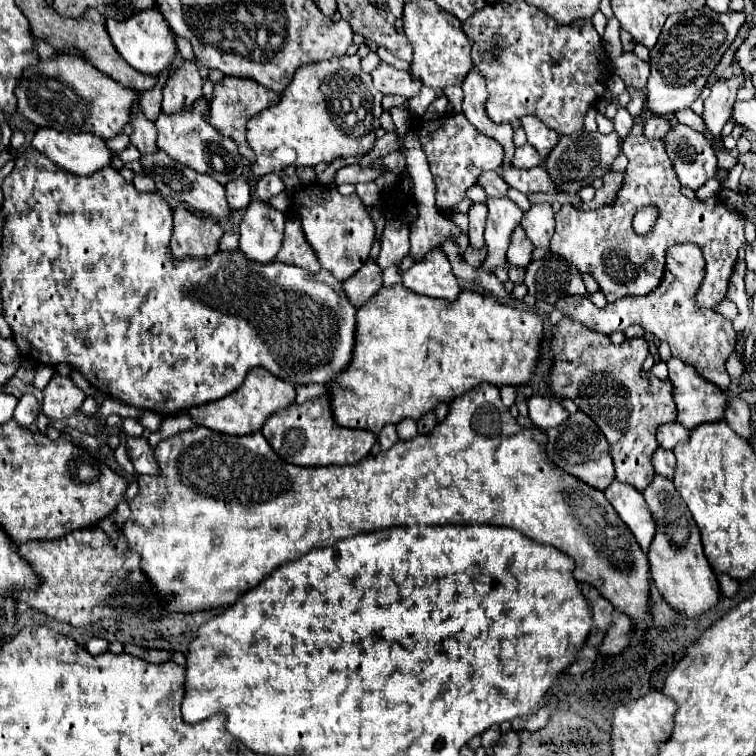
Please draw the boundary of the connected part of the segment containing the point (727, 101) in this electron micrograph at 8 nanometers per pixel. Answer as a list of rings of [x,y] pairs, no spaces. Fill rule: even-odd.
[[[736,77],[728,81],[718,81],[710,87],[710,97],[704,101],[704,125],[712,139],[722,141],[722,127],[732,115],[732,105],[736,101],[736,91],[738,91],[738,81]]]

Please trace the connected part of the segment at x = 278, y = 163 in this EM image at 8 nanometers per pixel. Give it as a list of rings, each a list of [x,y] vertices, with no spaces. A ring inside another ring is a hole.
[[[344,55],[344,57],[334,57],[328,61],[316,61],[308,63],[300,69],[296,69],[288,89],[284,89],[278,105],[272,105],[264,111],[260,111],[256,117],[248,121],[246,137],[250,147],[254,149],[256,161],[250,165],[252,173],[256,177],[262,177],[266,173],[276,173],[282,177],[284,167],[288,165],[308,165],[314,167],[322,161],[332,163],[342,157],[358,155],[358,153],[368,153],[374,147],[374,133],[380,127],[378,117],[382,113],[382,95],[376,93],[372,79],[368,73],[360,71],[360,59],[358,55]]]

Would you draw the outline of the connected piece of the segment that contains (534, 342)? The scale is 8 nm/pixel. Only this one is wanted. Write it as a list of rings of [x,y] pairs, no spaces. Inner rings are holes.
[[[400,283],[382,287],[356,311],[356,333],[350,363],[334,379],[324,383],[334,421],[342,427],[366,429],[378,435],[386,423],[396,425],[406,417],[420,419],[424,413],[432,411],[438,401],[450,403],[450,399],[480,383],[492,383],[496,387],[524,385],[530,381],[538,361],[542,329],[542,317],[502,305],[498,299],[476,291],[462,291],[456,301],[440,301],[420,297]]]

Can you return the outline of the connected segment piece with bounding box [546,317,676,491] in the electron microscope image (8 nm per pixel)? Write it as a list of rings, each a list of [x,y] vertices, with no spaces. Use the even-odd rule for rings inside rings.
[[[564,317],[552,329],[550,351],[552,369],[546,377],[548,389],[558,397],[572,399],[588,417],[592,417],[592,421],[596,421],[610,443],[616,479],[642,491],[654,477],[650,459],[658,447],[656,427],[676,419],[670,381],[642,377],[648,343],[628,339],[614,345],[608,337],[596,337],[596,333],[582,323]]]

